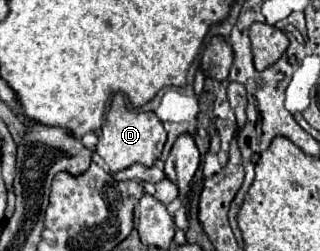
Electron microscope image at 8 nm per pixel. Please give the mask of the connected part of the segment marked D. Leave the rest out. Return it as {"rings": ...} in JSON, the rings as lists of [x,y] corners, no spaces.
{"rings":[[[115,95],[111,99],[111,107],[105,117],[105,125],[97,143],[97,153],[107,163],[111,173],[117,173],[121,169],[127,169],[135,163],[141,163],[145,167],[153,167],[155,161],[161,157],[163,145],[167,141],[167,131],[163,129],[163,123],[157,119],[155,113],[145,111],[131,111],[125,105],[123,95]]]}

